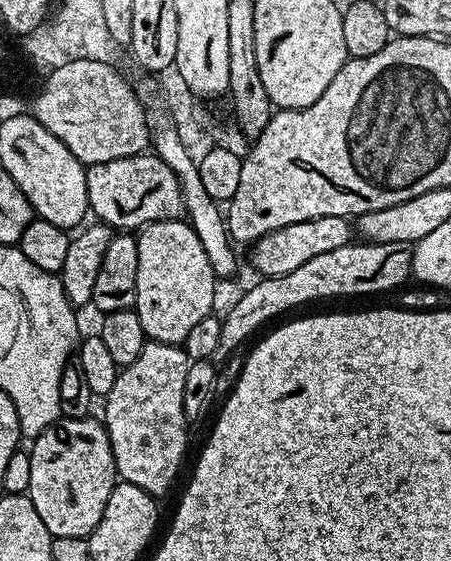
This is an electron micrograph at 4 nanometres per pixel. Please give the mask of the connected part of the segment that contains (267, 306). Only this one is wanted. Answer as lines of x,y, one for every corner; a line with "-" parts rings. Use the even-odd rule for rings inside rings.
330,250
304,262
299,269
280,276
261,277
257,284
248,286
223,315
220,343
213,359
226,359
258,327
294,308
331,298
340,298
340,274
336,274
336,252

